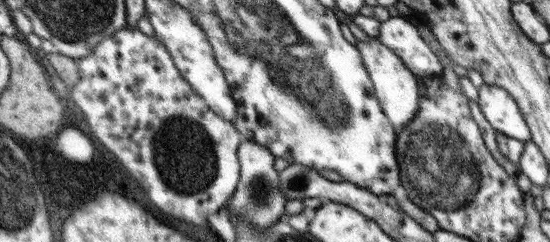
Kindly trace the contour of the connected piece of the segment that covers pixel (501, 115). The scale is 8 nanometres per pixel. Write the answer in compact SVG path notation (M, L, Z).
M483 83L478 93L478 105L496 132L521 140L524 144L531 141L530 128L518 104L504 88Z

